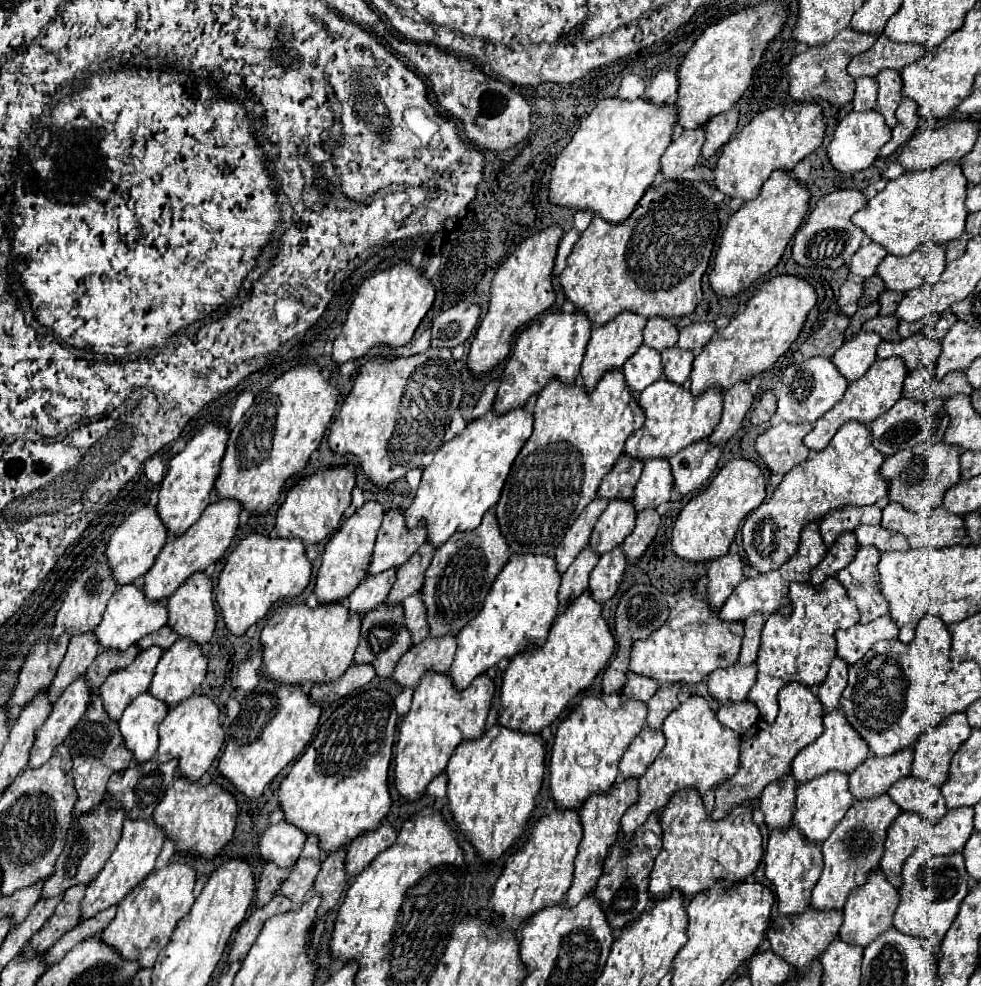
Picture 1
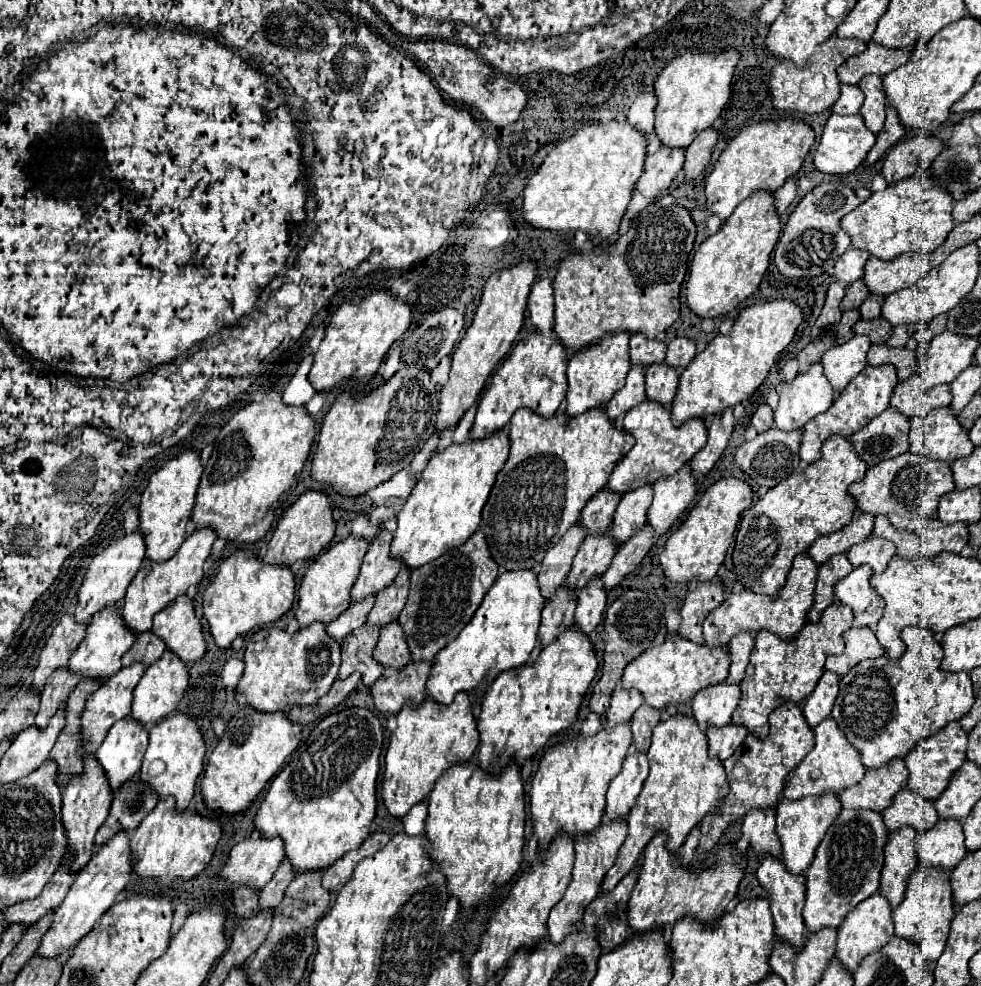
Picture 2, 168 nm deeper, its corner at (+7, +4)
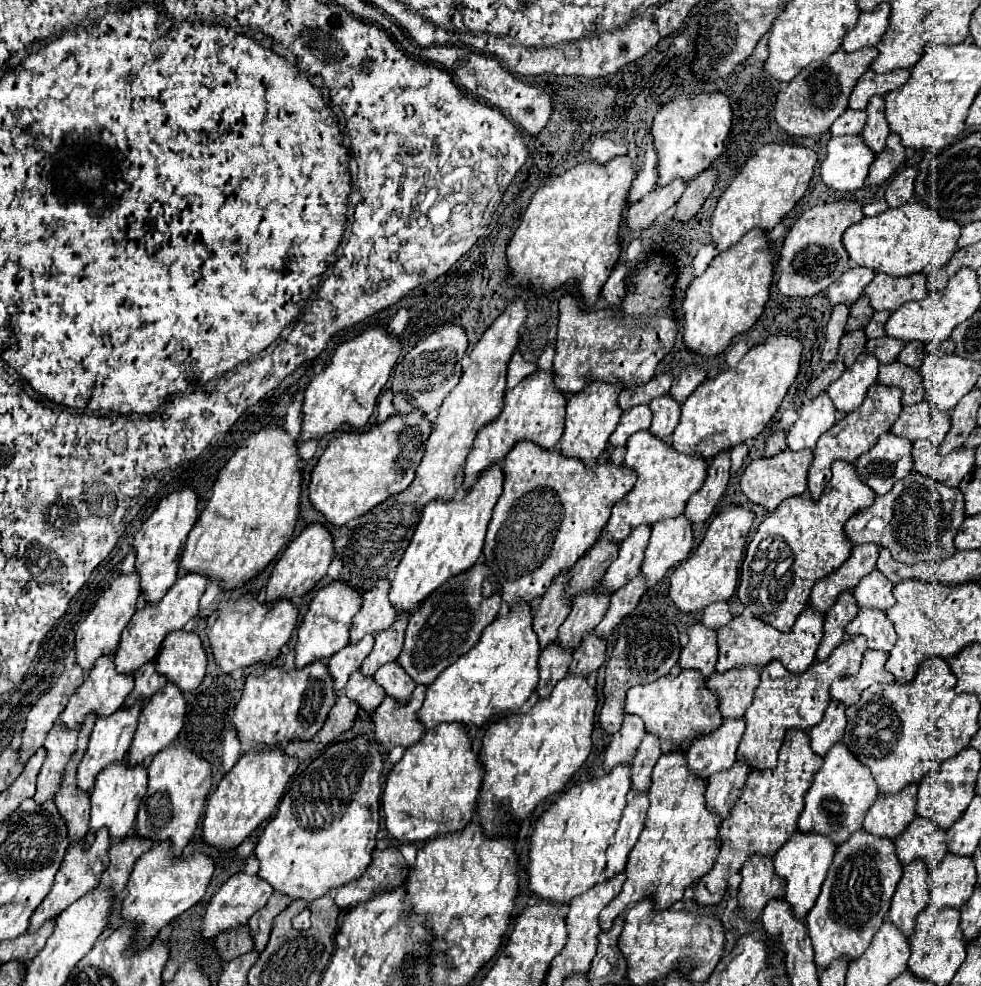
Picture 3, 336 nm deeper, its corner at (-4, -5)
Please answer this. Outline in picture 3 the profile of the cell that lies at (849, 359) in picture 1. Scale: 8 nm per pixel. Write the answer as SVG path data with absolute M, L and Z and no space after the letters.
M863 352L859 360L853 364L853 368L847 368L839 380L835 380L829 386L829 396L835 404L835 408L841 414L853 412L859 408L865 400L865 392L871 384L877 382L877 372L879 372L879 360L875 356Z

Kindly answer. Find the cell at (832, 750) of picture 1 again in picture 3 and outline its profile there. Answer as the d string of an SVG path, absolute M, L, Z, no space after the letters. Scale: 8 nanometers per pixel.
M839 742L823 758L823 766L815 774L813 784L805 794L805 808L799 818L799 830L821 832L827 834L835 844L841 844L849 838L851 832L863 828L863 816L867 808L873 804L873 800L877 798L877 794L879 790L871 776L871 770L859 764L859 760L855 760L855 756L847 752L847 746Z

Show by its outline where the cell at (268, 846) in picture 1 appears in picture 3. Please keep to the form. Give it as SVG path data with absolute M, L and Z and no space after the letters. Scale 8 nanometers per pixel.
M237 872L233 874L223 886L221 890L211 898L205 918L203 918L203 928L201 928L201 936L203 940L211 940L215 938L219 932L227 930L227 928L235 928L239 924L245 924L257 910L261 910L267 900L271 898L275 890L271 888L271 884L259 880L259 876L249 876L245 872Z

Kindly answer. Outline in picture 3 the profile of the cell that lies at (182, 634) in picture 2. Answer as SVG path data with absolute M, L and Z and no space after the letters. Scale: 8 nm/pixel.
M171 632L157 656L157 672L175 682L183 692L195 690L207 670L207 654L195 632Z

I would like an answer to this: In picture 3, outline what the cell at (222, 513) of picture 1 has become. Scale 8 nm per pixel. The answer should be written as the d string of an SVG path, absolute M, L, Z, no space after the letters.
M187 572L181 578L177 578L177 582L169 588L169 592L159 602L141 604L141 608L135 610L131 622L123 630L121 642L117 646L117 652L115 652L117 672L135 672L145 662L155 658L159 654L163 638L173 630L181 630L199 612L199 598L205 592L207 582L209 582L207 576L197 572Z

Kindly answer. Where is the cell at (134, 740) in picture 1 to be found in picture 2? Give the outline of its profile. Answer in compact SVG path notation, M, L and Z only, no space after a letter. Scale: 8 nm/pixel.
M132 719L114 723L114 727L108 731L108 737L96 751L96 761L104 769L112 791L132 781L140 771L146 745L148 733L144 727L136 727Z

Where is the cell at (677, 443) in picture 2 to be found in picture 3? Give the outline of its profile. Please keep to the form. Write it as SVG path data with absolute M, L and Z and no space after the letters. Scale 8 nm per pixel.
M649 430L635 432L635 436L627 440L627 454L623 462L637 472L637 482L633 490L623 500L619 500L619 504L615 504L611 512L605 534L613 542L621 542L623 538L627 538L631 528L643 522L655 524L661 518L679 516L685 510L689 496L703 486L709 466L709 462L701 456L683 456L681 452L675 452L665 440L659 440L659 436L651 436Z

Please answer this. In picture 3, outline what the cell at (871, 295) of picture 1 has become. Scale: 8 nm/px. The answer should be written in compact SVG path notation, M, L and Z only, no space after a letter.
M861 296L853 306L851 306L851 316L847 320L847 332L849 330L863 330L867 326L867 322L871 320L871 316L875 314L875 310L871 308L867 296Z

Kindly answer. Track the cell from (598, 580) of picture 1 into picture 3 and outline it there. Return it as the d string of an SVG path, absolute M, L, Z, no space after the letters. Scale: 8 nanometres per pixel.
M589 632L583 636L583 644L573 652L571 660L571 672L589 676L593 670L597 670L605 660L605 638L597 636L595 632Z

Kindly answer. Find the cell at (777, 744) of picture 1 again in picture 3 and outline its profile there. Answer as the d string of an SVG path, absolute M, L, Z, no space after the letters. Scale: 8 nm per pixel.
M787 730L783 746L779 748L779 762L773 770L751 770L747 774L747 784L743 786L743 796L739 796L739 804L731 808L731 816L721 822L719 836L723 840L721 854L717 856L715 866L697 882L695 902L699 904L717 904L727 888L727 880L731 874L739 872L751 852L763 852L767 856L775 856L775 852L785 844L785 840L795 832L799 814L803 810L803 796L813 782L813 774L821 768L823 758L811 750L809 736L799 730Z

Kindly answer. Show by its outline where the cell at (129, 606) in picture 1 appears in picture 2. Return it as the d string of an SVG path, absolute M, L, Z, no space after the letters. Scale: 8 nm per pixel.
M112 607L114 611L100 611L100 615L96 615L96 619L92 619L92 623L88 623L86 627L86 637L80 643L80 647L72 653L72 659L68 661L68 669L72 673L78 673L82 679L96 679L100 683L106 683L112 675L116 675L120 671L120 659L122 655L128 651L128 647L132 647L134 643L134 635L128 635L124 631L124 623L120 623L120 609Z

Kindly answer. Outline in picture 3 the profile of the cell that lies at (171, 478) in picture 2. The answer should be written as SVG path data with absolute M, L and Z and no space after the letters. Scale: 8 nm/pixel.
M183 486L181 490L167 494L137 532L133 544L137 552L135 568L141 576L141 590L147 602L157 602L175 584L179 570L179 552L183 550L187 534L193 528L197 516L199 516L197 494L191 486Z

